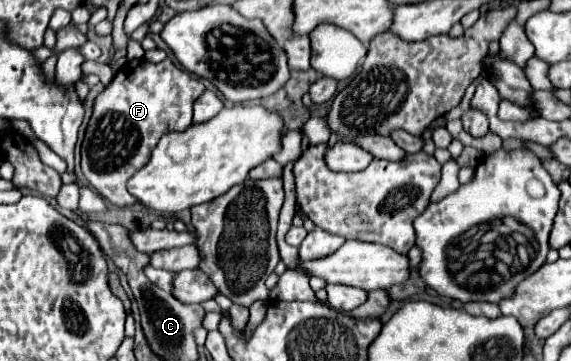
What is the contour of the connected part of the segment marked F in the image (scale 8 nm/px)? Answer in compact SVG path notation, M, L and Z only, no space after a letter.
M134 59L128 61L112 79L112 83L96 97L92 119L86 127L84 143L82 143L82 173L88 179L88 183L110 203L116 207L132 207L136 205L136 199L126 191L126 181L142 169L160 137L168 131L184 131L192 125L192 105L194 101L206 91L204 83L180 67L176 67L170 59L164 59L162 63L150 63L146 59Z

